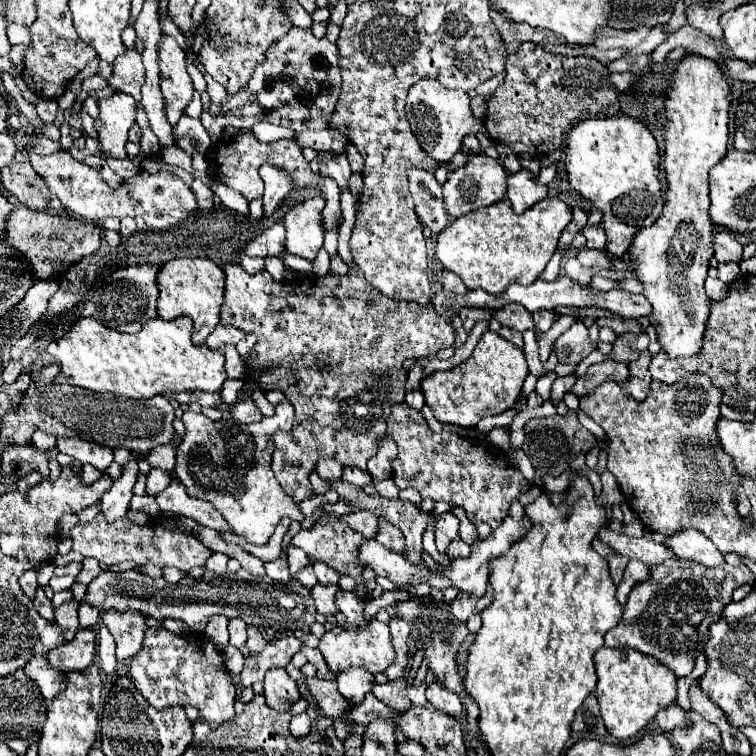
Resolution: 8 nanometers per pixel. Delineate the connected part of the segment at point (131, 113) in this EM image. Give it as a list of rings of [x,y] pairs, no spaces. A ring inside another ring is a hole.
[[[114,93],[110,99],[100,101],[100,119],[96,129],[100,133],[100,143],[104,153],[124,159],[124,145],[128,141],[128,131],[136,123],[136,101],[126,93]]]

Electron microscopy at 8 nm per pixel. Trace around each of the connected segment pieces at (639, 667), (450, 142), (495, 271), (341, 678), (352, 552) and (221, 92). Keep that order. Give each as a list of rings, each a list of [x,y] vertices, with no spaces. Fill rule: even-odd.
[[[602,647],[594,655],[594,663],[598,673],[598,685],[594,693],[600,703],[600,715],[608,733],[616,739],[634,737],[660,709],[676,701],[676,675],[666,665],[656,661],[656,657],[642,655],[628,647]]]
[[[426,77],[410,87],[406,99],[406,115],[422,149],[436,161],[450,161],[454,153],[462,147],[462,137],[470,133],[484,133],[484,125],[474,117],[470,109],[468,93],[460,89],[448,89],[440,81]]]
[[[502,199],[502,201],[496,201],[494,205],[476,209],[472,213],[466,213],[464,217],[450,221],[450,225],[438,235],[436,255],[448,271],[454,271],[462,277],[468,289],[484,289],[486,293],[500,295],[512,283],[520,283],[520,285],[534,283],[534,279],[544,271],[548,259],[552,257],[558,245],[560,233],[570,223],[570,219],[572,219],[570,207],[560,199],[542,199],[524,215],[516,215],[510,201]]]
[[[348,669],[336,677],[336,683],[338,683],[338,691],[346,699],[350,699],[354,703],[362,703],[364,697],[368,693],[372,693],[376,679],[372,673],[368,673],[364,669]]]
[[[322,513],[322,517],[314,523],[312,529],[302,529],[296,537],[294,537],[294,543],[298,547],[302,547],[310,557],[314,557],[314,561],[324,561],[328,563],[330,567],[334,567],[338,573],[348,573],[352,575],[358,585],[356,585],[356,593],[364,597],[364,589],[366,589],[366,583],[362,581],[360,573],[362,573],[362,565],[358,563],[356,555],[358,555],[358,547],[360,543],[364,541],[364,537],[356,531],[352,531],[344,521],[340,523],[340,519],[334,515],[334,513]]]
[[[202,67],[200,69],[202,71],[202,75],[204,75],[204,79],[206,79],[206,83],[208,83],[208,95],[210,95],[210,99],[212,99],[212,103],[216,103],[216,105],[224,105],[224,99],[228,97],[228,93],[226,93],[226,89],[222,87],[222,85],[218,85],[208,73],[206,73],[206,69]]]

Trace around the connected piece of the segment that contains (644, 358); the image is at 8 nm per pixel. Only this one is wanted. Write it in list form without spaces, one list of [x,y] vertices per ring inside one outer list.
[[[642,351],[640,357],[630,363],[630,379],[622,383],[624,393],[632,395],[636,401],[642,401],[650,393],[650,381],[652,381],[648,371],[650,359],[652,359],[650,351]]]

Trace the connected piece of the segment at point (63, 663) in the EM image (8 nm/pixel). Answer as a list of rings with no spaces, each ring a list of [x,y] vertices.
[[[80,629],[70,643],[64,643],[52,653],[48,653],[48,661],[60,673],[68,673],[72,669],[86,669],[94,663],[94,647],[96,647],[96,631],[94,629]]]

